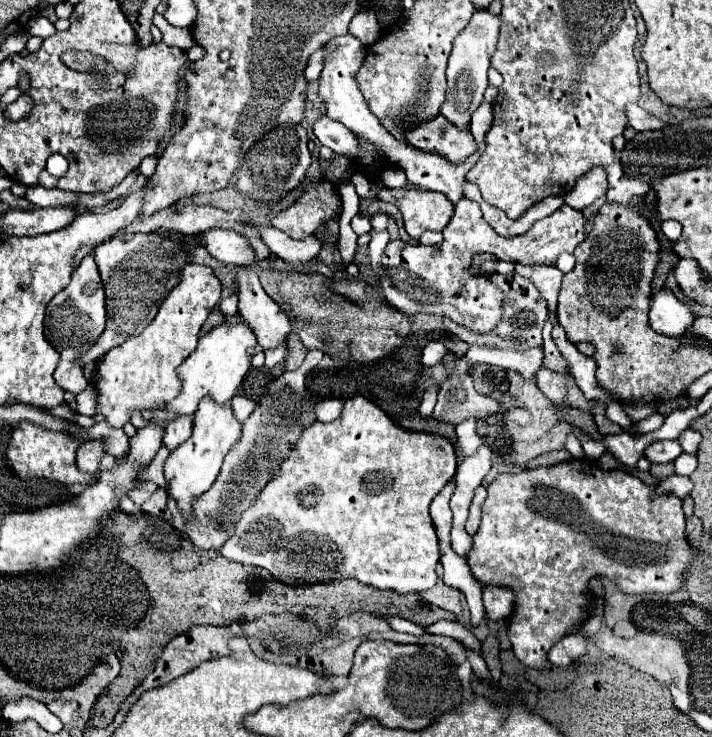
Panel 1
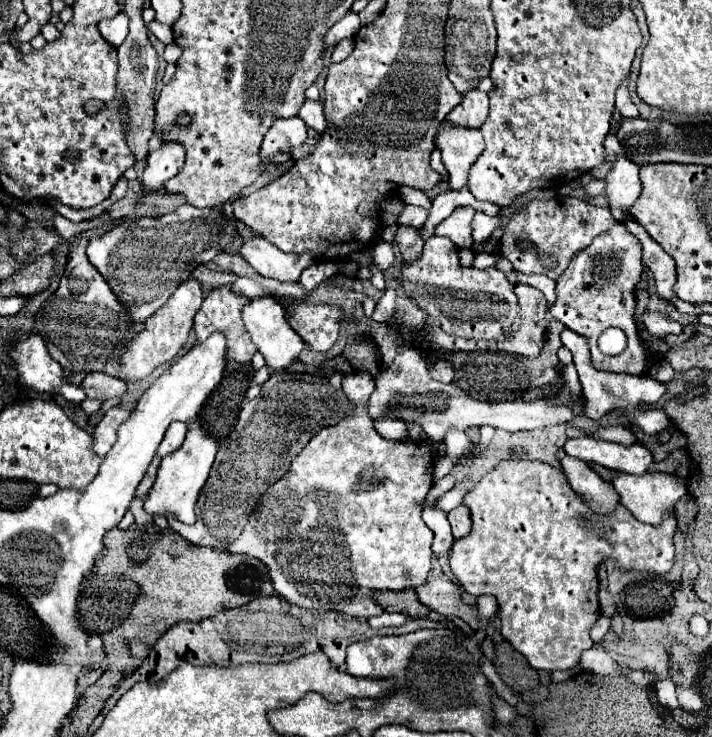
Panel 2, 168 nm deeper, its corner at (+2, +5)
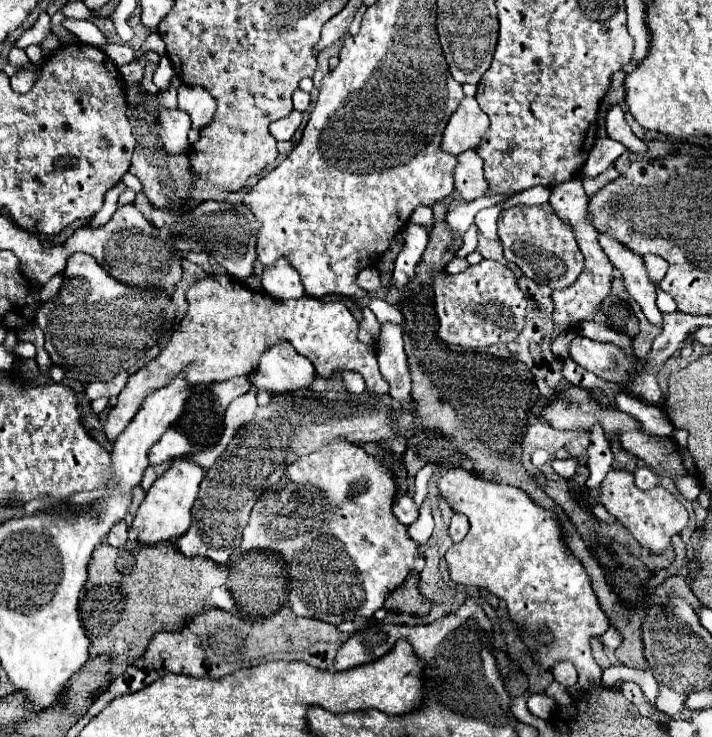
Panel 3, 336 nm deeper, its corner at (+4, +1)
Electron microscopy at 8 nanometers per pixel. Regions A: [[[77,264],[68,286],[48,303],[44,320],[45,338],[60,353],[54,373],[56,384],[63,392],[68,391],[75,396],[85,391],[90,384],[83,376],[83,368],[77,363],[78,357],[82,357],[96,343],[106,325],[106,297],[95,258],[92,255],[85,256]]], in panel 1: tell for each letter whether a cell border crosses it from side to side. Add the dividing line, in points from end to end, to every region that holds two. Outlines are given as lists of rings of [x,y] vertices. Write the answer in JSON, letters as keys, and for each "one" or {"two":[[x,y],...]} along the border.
{"A":"one"}

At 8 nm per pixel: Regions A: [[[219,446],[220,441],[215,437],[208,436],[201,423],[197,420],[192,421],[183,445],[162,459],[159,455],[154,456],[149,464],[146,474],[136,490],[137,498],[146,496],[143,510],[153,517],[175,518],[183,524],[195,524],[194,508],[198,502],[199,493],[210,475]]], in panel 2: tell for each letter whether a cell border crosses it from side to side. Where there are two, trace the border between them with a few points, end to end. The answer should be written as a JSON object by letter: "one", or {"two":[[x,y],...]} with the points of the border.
{"A":{"two":[[162,459],[159,462],[154,481],[146,495]]}}

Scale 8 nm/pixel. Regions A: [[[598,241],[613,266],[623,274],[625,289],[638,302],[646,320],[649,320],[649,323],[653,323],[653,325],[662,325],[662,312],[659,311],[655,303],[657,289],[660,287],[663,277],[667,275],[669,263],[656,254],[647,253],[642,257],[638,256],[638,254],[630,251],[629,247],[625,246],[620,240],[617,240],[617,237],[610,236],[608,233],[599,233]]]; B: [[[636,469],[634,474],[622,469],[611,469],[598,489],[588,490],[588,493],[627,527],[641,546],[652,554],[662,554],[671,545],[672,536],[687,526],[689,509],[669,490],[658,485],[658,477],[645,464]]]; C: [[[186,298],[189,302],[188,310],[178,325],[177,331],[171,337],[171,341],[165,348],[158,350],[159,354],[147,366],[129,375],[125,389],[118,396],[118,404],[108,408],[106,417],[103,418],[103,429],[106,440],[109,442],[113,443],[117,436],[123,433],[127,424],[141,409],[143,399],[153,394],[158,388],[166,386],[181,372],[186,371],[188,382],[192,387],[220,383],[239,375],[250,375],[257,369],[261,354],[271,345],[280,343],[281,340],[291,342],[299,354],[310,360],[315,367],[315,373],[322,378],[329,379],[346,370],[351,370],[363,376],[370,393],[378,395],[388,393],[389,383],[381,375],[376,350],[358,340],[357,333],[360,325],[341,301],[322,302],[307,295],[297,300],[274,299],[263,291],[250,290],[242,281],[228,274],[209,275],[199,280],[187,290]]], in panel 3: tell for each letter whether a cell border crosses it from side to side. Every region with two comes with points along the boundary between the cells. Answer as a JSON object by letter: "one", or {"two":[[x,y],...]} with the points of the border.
{"A":{"two":[[642,257],[645,274],[656,289]]},"B":{"two":[[634,474],[634,483],[641,489],[648,489],[657,485]]},"C":"one"}

